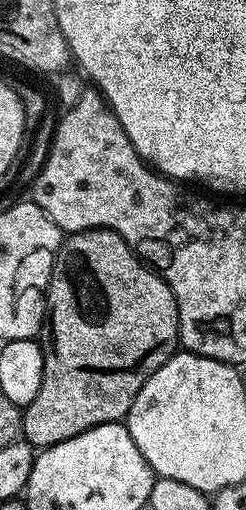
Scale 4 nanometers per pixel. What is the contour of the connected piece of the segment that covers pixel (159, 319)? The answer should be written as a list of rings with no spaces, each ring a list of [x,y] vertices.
[[[91,228],[88,232],[75,232],[66,235],[61,241],[61,248],[53,258],[53,273],[49,275],[49,291],[45,298],[46,314],[44,327],[49,332],[49,344],[44,345],[43,382],[39,382],[39,394],[24,405],[21,413],[21,436],[34,449],[44,450],[59,442],[67,442],[67,438],[75,438],[87,430],[100,424],[115,424],[128,417],[131,406],[143,390],[147,378],[159,370],[178,351],[181,335],[179,334],[179,310],[175,302],[175,294],[171,294],[171,286],[162,276],[158,276],[141,257],[135,255],[129,243],[119,234],[108,232],[105,228]]]

